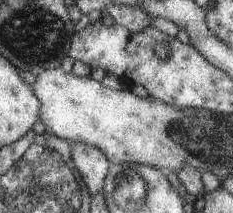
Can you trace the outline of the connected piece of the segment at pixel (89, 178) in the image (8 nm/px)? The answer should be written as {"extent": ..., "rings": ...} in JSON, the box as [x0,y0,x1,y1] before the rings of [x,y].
{"extent":[70,142,110,194],"rings":[[[82,142],[70,143],[70,147],[72,162],[88,188],[88,194],[100,194],[110,169],[108,158],[98,148]]]}

